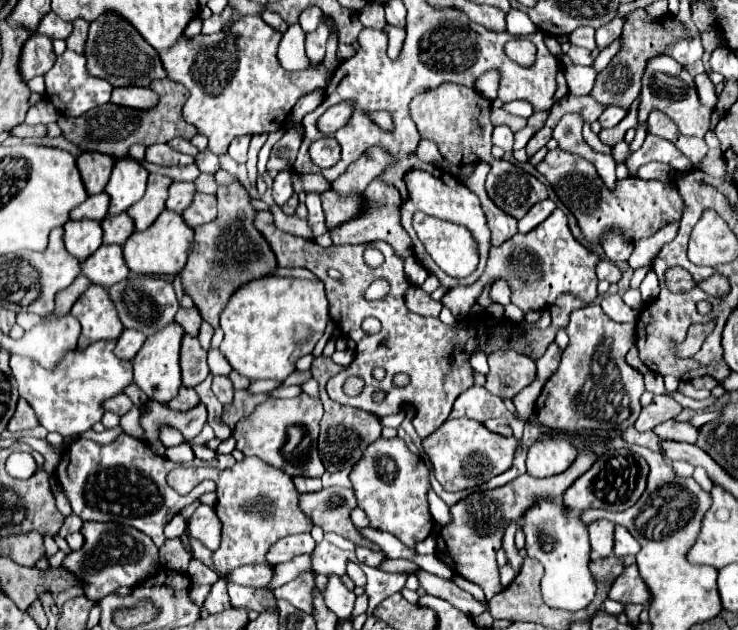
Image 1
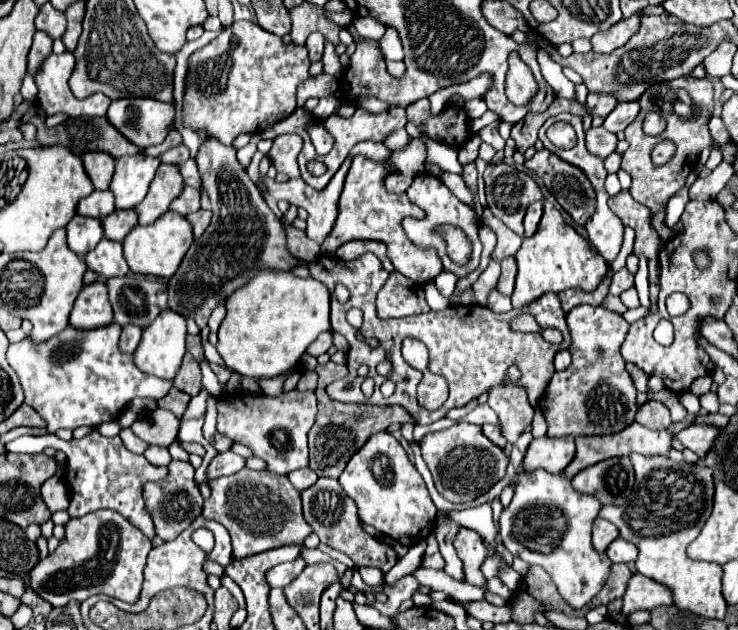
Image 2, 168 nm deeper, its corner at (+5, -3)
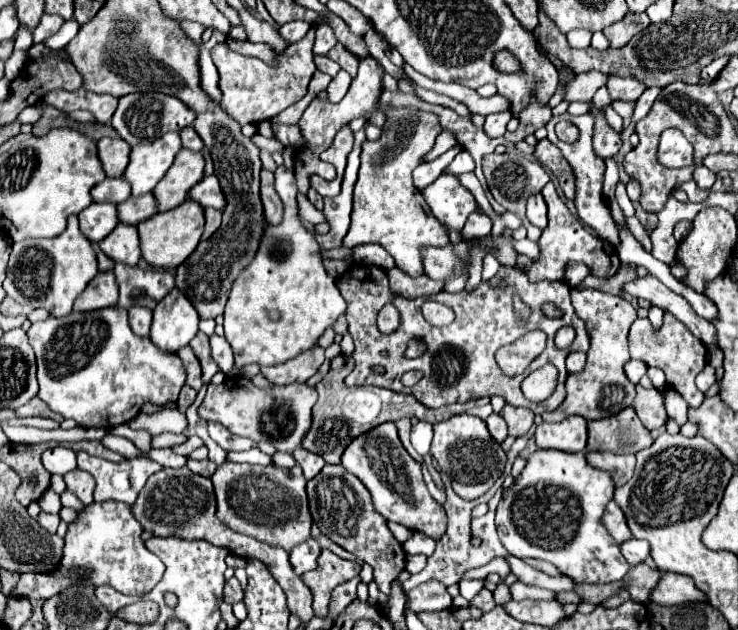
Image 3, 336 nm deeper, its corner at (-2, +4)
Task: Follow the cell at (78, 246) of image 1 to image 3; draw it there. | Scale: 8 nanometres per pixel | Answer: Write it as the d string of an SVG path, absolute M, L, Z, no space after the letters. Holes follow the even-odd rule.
M92 203L84 211L80 211L80 231L92 243L102 241L116 225L116 207L112 203Z

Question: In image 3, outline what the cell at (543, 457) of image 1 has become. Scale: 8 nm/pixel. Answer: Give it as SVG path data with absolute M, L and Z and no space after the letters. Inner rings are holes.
M568 417L560 423L542 423L534 433L538 449L580 453L586 449L586 419Z

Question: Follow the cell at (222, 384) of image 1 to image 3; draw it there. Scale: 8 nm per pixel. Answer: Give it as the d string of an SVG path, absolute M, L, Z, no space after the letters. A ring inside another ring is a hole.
M212 335L210 337L210 347L212 347L212 359L218 363L220 371L230 373L230 369L234 367L234 355L232 355L232 347L224 337Z

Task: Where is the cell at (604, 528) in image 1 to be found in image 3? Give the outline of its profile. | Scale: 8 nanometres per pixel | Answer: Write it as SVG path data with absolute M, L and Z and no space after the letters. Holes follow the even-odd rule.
M610 501L610 503L608 503L606 513L604 513L604 517L602 517L602 523L604 523L604 527L608 529L608 533L614 537L616 543L624 543L626 539L632 537L628 525L626 525L624 513L622 513L622 509L616 505L616 501Z

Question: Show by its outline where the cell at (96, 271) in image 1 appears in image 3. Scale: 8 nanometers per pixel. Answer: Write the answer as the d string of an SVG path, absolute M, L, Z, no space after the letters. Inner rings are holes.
M120 223L106 239L96 245L104 255L108 255L116 263L138 265L140 247L138 247L138 231L134 225Z

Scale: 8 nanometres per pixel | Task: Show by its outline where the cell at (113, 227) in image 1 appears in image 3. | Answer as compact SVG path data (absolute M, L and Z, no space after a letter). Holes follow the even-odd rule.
M146 193L142 197L130 197L122 205L118 205L118 219L126 225L138 225L140 221L150 219L156 213L158 209L152 193Z

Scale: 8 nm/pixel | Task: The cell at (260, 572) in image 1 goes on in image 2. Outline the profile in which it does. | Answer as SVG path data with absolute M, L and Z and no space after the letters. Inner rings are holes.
M299 554L293 562L285 562L285 564L279 564L275 568L271 568L271 572L267 572L267 582L269 582L271 588L277 588L277 586L283 588L283 586L291 584L303 572L305 566L307 564L305 564L303 556Z

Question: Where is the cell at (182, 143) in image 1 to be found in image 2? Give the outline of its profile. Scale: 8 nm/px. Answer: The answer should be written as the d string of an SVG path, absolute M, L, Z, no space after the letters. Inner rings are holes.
M153 98L113 100L107 120L139 150L161 144L171 130L175 108Z

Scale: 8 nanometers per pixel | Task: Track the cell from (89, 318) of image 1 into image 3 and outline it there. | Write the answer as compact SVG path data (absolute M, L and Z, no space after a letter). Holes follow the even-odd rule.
M112 271L98 273L82 295L74 301L74 311L94 311L102 307L114 307L118 303L118 285Z

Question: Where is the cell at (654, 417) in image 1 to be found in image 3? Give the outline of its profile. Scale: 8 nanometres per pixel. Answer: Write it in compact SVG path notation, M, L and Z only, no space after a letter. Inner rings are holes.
M638 387L636 391L638 393L636 393L632 407L638 413L640 421L648 429L658 429L658 427L666 425L668 413L666 413L666 407L664 407L662 393L656 391L656 389L644 389L644 387Z

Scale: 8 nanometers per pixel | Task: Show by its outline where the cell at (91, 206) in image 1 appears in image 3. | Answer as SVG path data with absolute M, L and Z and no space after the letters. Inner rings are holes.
M118 177L118 179L104 179L102 183L98 183L92 189L92 199L96 203L120 205L128 197L130 197L130 185L126 181L122 181L122 177Z

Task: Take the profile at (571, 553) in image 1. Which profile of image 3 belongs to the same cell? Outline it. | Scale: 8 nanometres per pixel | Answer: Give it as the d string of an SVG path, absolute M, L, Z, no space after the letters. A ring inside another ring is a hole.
M538 449L528 457L524 471L514 479L512 487L504 489L496 511L500 541L510 555L550 561L576 583L602 585L620 581L630 565L600 521L612 495L614 483L610 473L590 467L584 453Z

